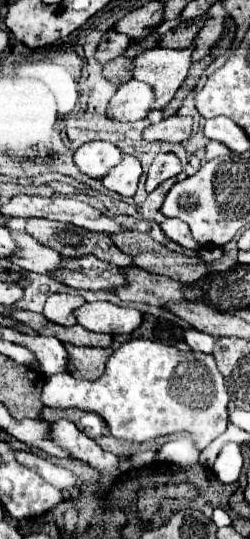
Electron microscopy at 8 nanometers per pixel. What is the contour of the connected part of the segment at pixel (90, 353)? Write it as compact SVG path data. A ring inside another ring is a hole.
M64 344L68 352L68 372L74 378L98 380L104 372L106 358L112 354L112 348L84 348L74 344Z

